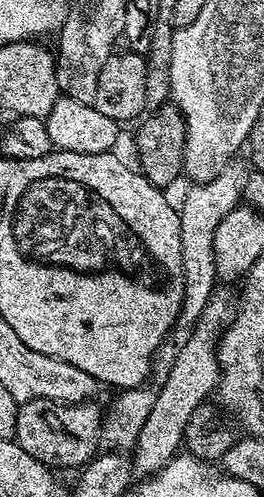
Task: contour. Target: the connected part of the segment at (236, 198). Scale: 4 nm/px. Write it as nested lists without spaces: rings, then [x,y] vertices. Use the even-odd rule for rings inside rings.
[[[223,171],[218,177],[202,184],[191,184],[186,198],[180,204],[180,251],[184,263],[184,299],[180,307],[180,315],[176,323],[166,333],[160,347],[154,352],[152,377],[161,383],[168,379],[168,371],[172,371],[172,363],[176,363],[176,355],[180,355],[180,347],[188,343],[204,307],[211,297],[215,296],[214,281],[216,282],[216,263],[214,262],[214,236],[216,227],[233,209],[239,208],[244,197],[244,181],[240,176]]]

